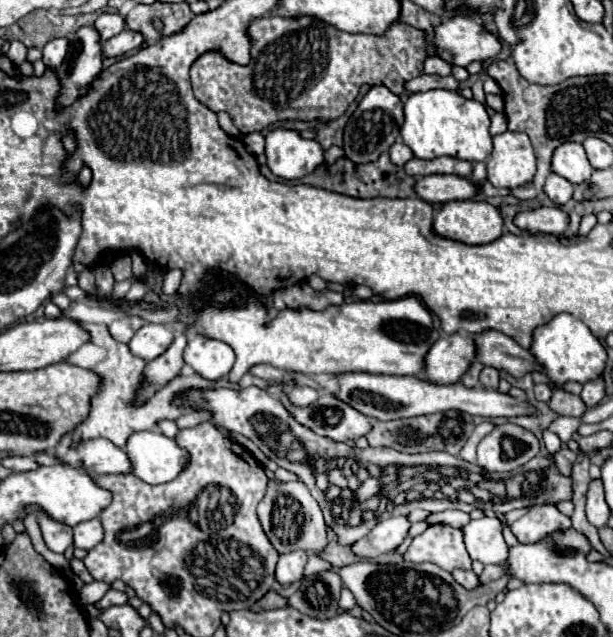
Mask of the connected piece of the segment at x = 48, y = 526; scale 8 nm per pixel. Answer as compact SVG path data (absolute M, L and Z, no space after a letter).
M35 510L39 528L43 532L45 544L53 550L63 554L67 546L73 544L73 532L69 526L63 526L63 522L55 522L55 518L47 518L47 514L43 514L43 510Z

